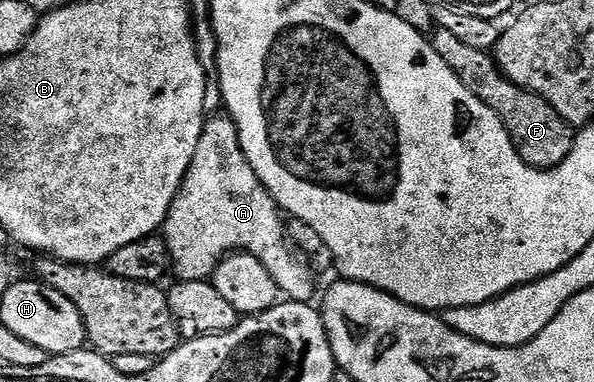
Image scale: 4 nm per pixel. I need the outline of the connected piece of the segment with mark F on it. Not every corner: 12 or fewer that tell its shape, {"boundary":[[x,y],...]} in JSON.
{"boundary":[[441,28],[430,40],[502,119],[527,165],[570,155],[573,126],[504,76],[491,52]]}

